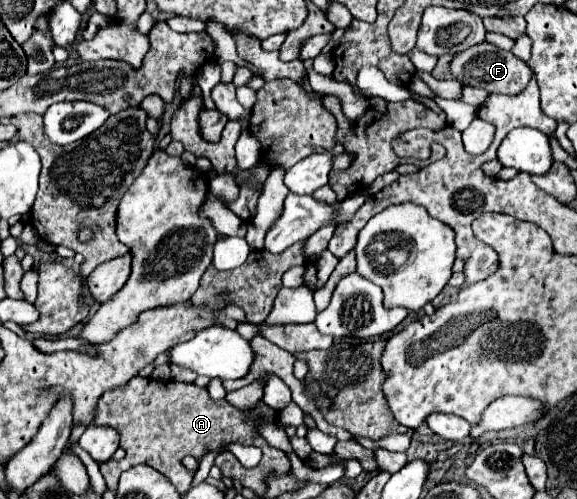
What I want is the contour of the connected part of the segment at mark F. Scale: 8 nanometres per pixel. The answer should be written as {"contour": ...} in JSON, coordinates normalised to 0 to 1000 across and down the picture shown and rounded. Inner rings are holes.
{"contour":[[[834,84],[830,92],[809,96],[806,104],[795,104],[792,112],[785,112],[782,148],[789,160],[802,164],[806,172],[841,176],[844,184],[858,184],[858,188],[899,188],[920,156],[920,136],[913,132],[913,124],[896,120],[889,104],[868,100],[851,84]]]}

